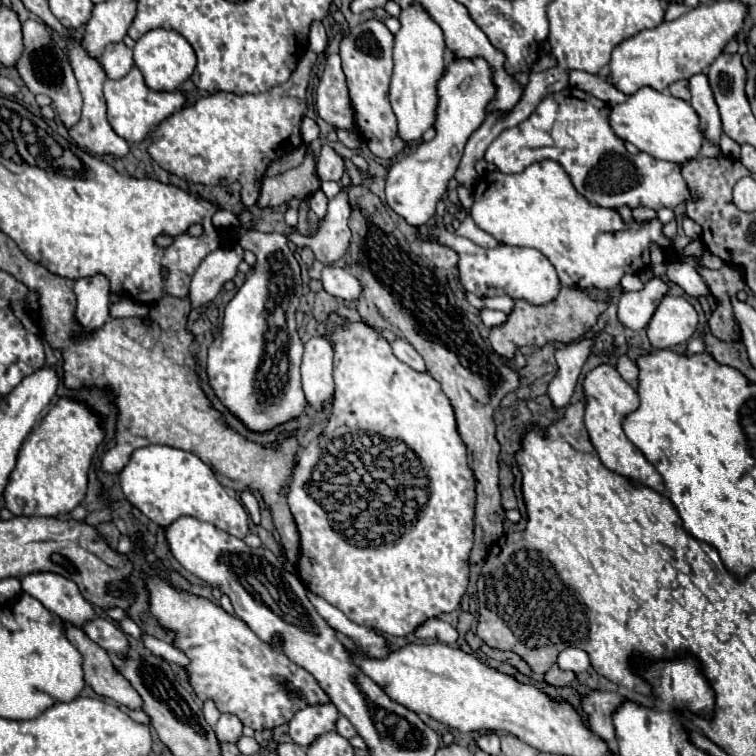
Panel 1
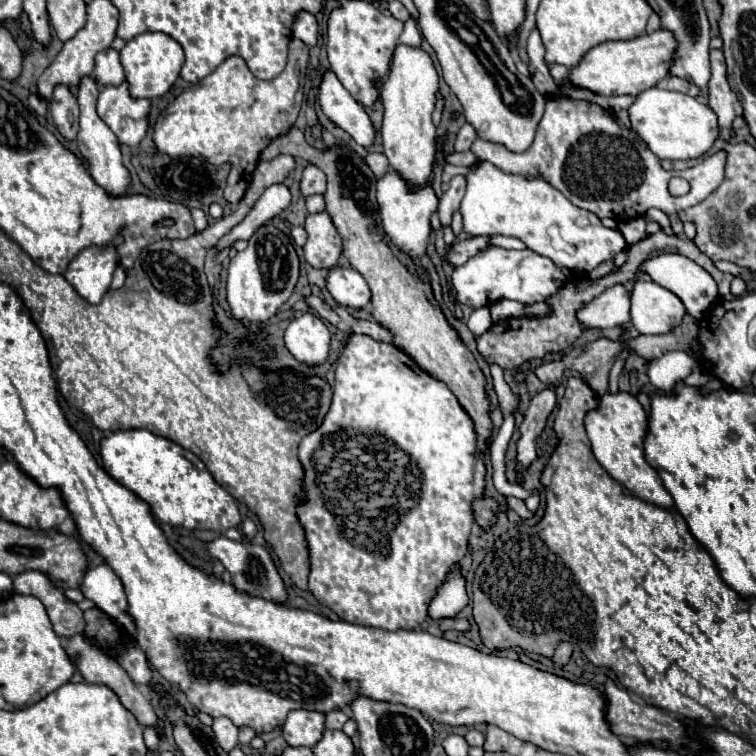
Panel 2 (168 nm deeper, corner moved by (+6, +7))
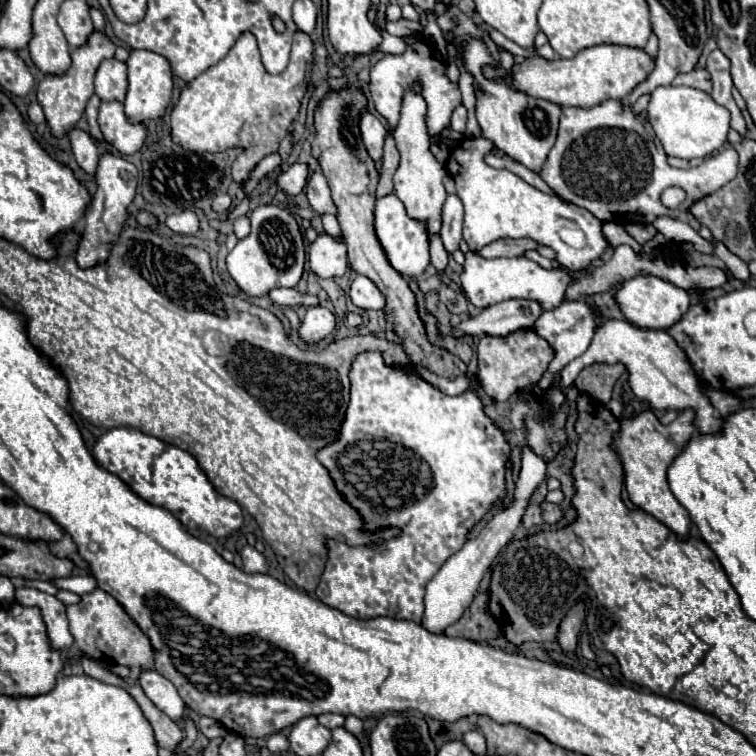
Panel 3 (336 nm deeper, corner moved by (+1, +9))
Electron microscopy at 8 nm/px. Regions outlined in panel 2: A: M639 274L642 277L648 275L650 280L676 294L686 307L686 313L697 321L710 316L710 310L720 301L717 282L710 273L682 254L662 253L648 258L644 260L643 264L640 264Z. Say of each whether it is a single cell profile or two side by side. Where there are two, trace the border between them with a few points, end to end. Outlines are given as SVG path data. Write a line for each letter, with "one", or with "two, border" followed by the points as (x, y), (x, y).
A: one

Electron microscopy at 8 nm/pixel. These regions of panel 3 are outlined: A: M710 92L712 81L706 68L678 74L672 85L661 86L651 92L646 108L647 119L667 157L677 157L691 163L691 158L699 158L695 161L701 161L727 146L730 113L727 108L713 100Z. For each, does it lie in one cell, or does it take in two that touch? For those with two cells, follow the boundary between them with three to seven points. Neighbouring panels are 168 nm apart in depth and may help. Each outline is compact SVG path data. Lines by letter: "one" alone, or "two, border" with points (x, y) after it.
A: two, border (671, 85), (686, 85), (709, 93)

